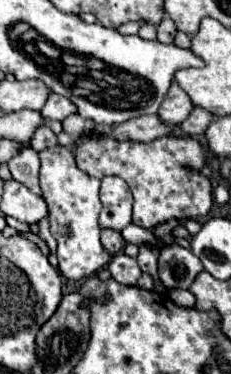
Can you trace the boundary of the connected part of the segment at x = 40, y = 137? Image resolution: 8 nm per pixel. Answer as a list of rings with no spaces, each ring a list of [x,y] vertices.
[[[39,126],[39,130],[33,134],[33,138],[31,138],[29,144],[31,144],[37,152],[41,152],[41,150],[47,150],[47,148],[55,146],[55,144],[57,144],[57,136],[51,132],[51,128]]]

